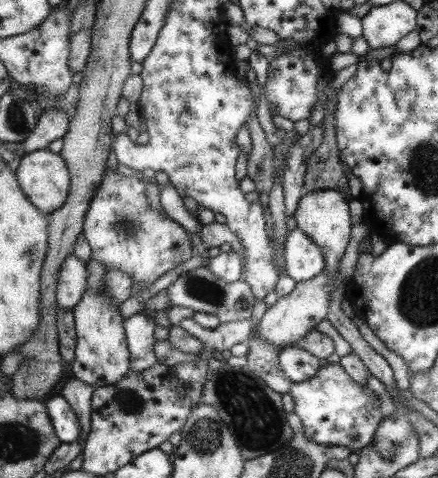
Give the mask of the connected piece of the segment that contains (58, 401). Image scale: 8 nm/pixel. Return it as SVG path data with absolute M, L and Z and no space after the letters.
M49 395L43 402L51 426L54 427L55 435L58 436L61 444L75 442L81 434L81 424L78 422L78 415L74 413L66 399L62 395Z

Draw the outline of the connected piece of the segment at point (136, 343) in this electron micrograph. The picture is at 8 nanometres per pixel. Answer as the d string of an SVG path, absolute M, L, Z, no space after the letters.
M139 313L130 315L123 321L126 345L130 347L130 372L141 372L151 368L156 362L154 353L153 318Z

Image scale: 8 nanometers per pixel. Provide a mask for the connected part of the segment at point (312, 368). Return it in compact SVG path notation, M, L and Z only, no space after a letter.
M295 345L283 346L278 354L281 372L292 382L305 382L315 376L320 367L317 358Z

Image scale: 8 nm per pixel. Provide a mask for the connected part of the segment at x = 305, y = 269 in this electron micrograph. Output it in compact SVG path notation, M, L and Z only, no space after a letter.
M297 227L287 234L283 258L285 274L296 283L309 280L323 270L321 249Z

